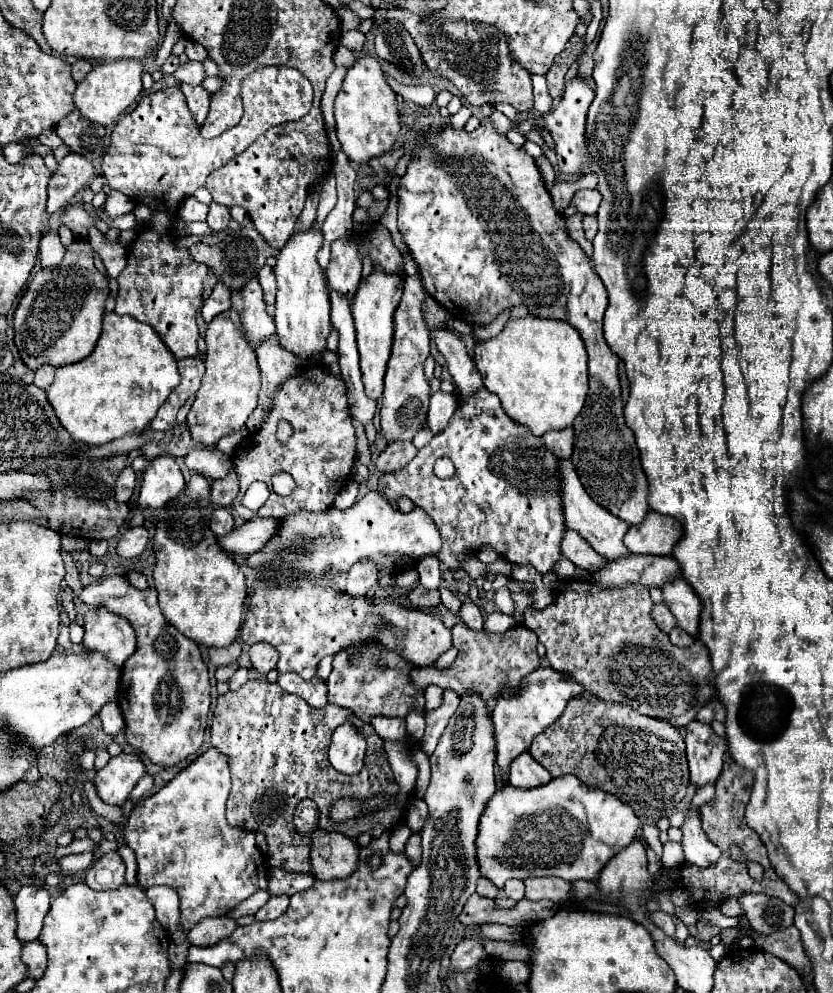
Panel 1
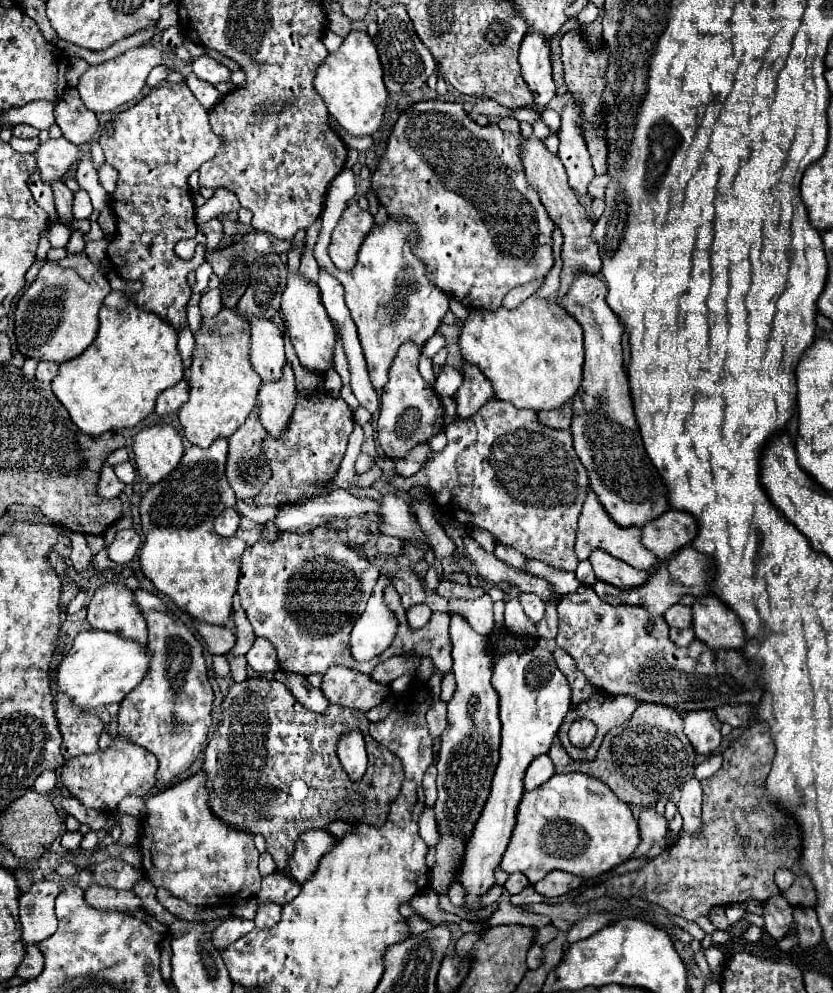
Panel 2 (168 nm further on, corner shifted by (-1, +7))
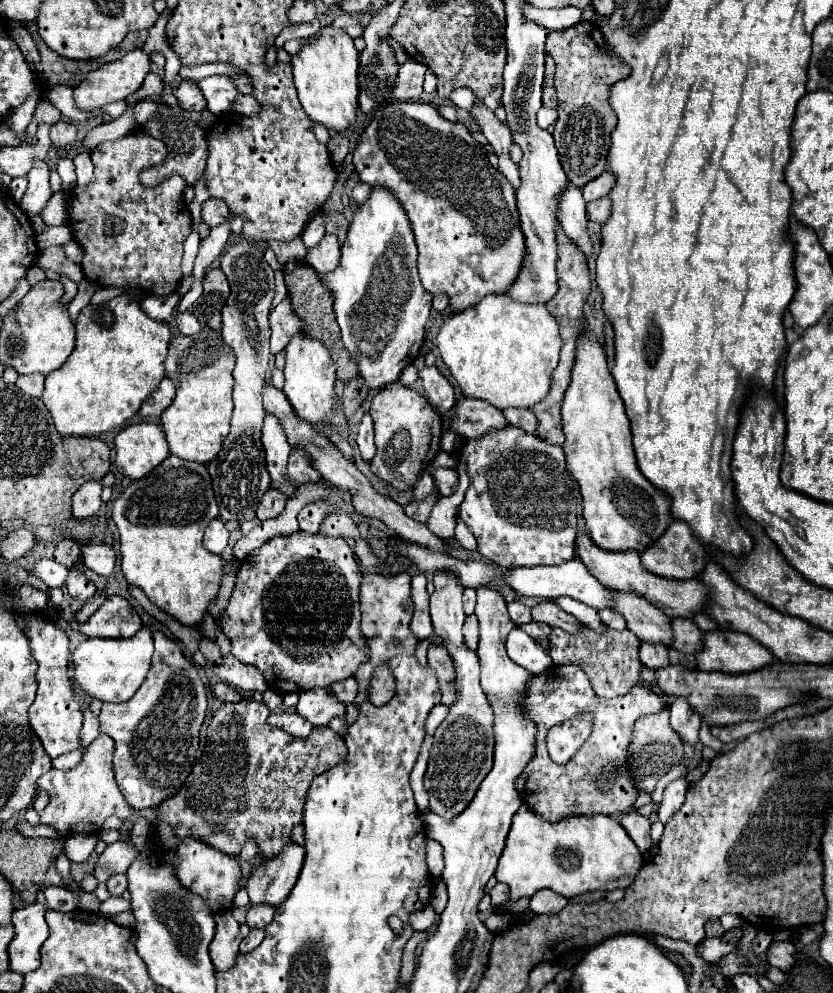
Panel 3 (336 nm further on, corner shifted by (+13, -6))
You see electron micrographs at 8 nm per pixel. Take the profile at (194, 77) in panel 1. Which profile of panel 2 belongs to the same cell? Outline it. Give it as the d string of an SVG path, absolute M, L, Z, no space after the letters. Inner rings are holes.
M203 55L203 57L195 59L195 61L191 63L191 69L193 69L193 73L195 73L199 79L209 81L209 83L213 83L213 85L217 85L217 83L227 83L227 81L231 79L231 71L229 71L225 65L221 65L221 63L217 63L215 59L211 59L209 55Z

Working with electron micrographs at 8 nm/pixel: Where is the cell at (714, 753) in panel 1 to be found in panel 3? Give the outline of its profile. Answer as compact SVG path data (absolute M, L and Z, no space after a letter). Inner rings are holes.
M675 700L671 704L671 728L681 738L683 744L695 746L699 742L699 728L701 728L701 716L685 704L685 700Z

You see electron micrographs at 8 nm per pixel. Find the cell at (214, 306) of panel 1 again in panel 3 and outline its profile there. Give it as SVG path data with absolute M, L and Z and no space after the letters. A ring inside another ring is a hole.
M179 312L177 314L177 326L179 326L179 332L185 334L185 336L191 336L191 334L197 334L199 332L199 320L191 314L191 312Z

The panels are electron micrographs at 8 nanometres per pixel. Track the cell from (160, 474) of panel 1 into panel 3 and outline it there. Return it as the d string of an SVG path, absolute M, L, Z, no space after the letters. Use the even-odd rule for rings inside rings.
M139 422L121 430L115 438L117 470L131 480L141 480L169 456L165 432L159 424Z

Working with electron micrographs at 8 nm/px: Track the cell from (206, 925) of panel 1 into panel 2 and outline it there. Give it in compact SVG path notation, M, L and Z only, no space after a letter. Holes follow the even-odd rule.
M229 917L229 919L221 921L217 925L217 929L213 931L213 945L217 949L225 949L235 939L239 939L243 933L249 933L253 927L255 927L253 921L247 921L247 919L241 919L241 917Z

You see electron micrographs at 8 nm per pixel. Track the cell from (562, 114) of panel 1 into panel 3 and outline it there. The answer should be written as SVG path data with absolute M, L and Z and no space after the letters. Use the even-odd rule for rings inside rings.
M567 184L557 198L557 216L565 230L565 234L589 256L591 240L587 234L587 216L585 216L585 200L581 190L573 184Z

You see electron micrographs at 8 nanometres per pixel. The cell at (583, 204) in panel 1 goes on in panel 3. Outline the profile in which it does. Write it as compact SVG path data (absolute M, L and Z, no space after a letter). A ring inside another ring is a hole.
M603 172L599 178L595 178L593 182L589 182L589 184L583 188L583 198L585 198L587 202L593 202L593 200L597 200L597 198L603 198L603 196L609 192L609 188L613 188L613 184L615 184L613 174L611 174L611 172Z

